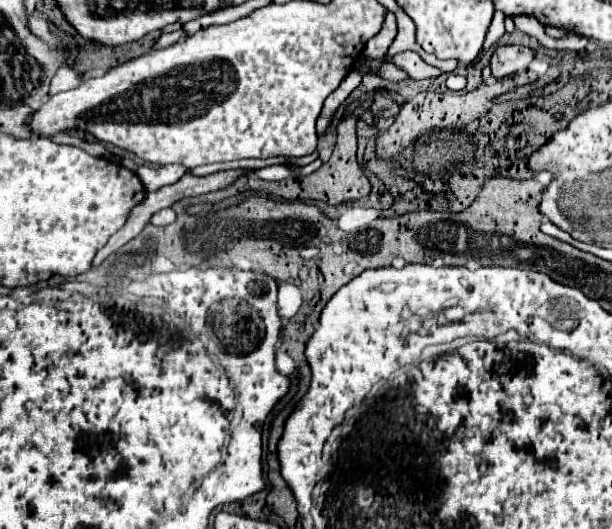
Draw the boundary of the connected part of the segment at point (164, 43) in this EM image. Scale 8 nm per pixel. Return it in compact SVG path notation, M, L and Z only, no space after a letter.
M178 29L178 31L174 31L174 33L164 33L156 43L154 43L154 47L152 47L152 51L158 51L158 49L166 49L166 47L170 47L170 45L174 45L174 43L178 43L180 39L184 39L184 31L182 29Z

